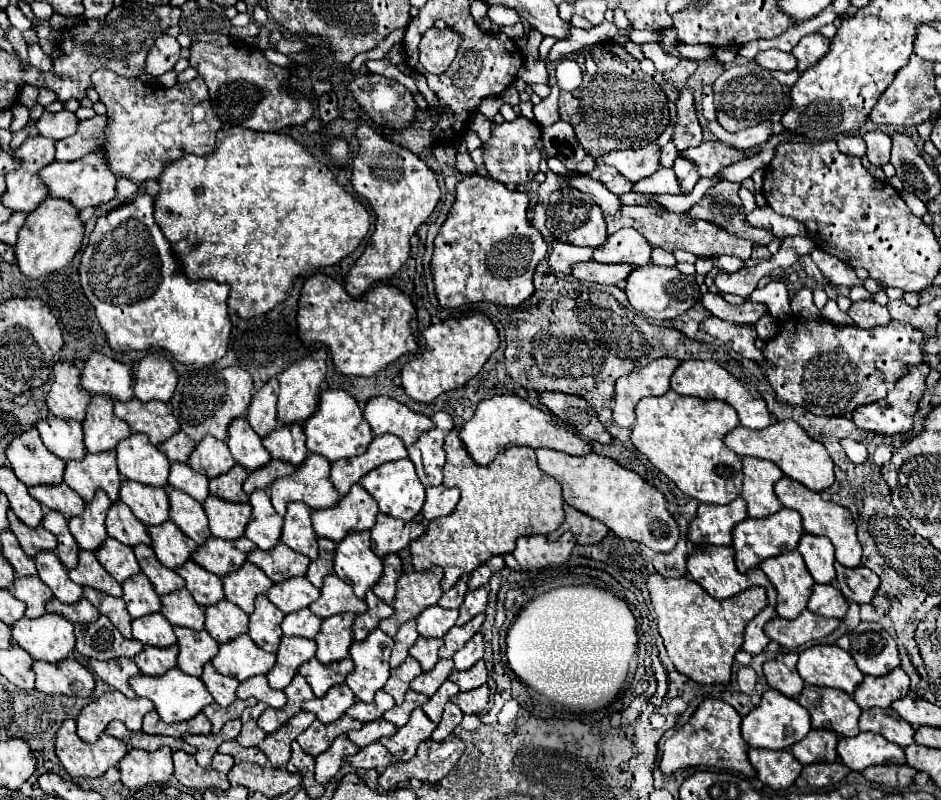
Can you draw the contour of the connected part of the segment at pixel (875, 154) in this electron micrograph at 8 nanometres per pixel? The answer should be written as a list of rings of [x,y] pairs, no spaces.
[[[869,131],[863,135],[863,141],[867,143],[867,157],[871,165],[883,167],[889,163],[889,151],[891,151],[891,137],[883,131]]]

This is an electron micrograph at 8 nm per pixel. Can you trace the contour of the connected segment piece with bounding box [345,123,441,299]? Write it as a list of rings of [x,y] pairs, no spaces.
[[[359,123],[355,135],[359,141],[359,153],[353,159],[351,185],[375,213],[375,231],[363,255],[355,261],[355,267],[351,267],[345,279],[347,293],[361,299],[373,287],[373,283],[393,277],[409,259],[409,239],[415,235],[419,225],[429,219],[439,203],[441,191],[437,185],[437,175],[409,149],[389,143],[389,139],[377,133],[369,123]]]

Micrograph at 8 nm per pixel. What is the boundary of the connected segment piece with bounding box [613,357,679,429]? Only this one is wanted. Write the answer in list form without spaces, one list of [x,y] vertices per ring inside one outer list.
[[[661,357],[641,371],[633,371],[617,379],[613,405],[613,419],[617,421],[617,425],[631,429],[635,423],[637,401],[649,395],[665,395],[669,391],[669,379],[677,367],[677,359]]]

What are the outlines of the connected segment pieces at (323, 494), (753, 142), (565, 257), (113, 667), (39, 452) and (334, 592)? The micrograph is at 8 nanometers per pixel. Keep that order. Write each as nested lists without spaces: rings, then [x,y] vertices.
[[[311,453],[305,459],[305,465],[297,467],[293,475],[277,479],[277,483],[269,487],[275,511],[279,515],[285,515],[287,503],[291,501],[303,501],[315,511],[337,505],[341,495],[335,491],[329,479],[329,471],[331,463],[327,459],[321,459],[321,455]]]
[[[765,121],[765,123],[759,123],[757,127],[751,127],[739,133],[729,133],[719,123],[709,123],[709,131],[715,135],[717,141],[723,141],[735,149],[747,151],[747,149],[763,145],[771,137],[771,123]]]
[[[561,241],[551,243],[551,253],[549,253],[549,267],[557,273],[569,275],[569,265],[577,261],[589,261],[593,255],[591,247],[577,247],[577,245],[567,245]]]
[[[91,659],[89,667],[93,673],[97,673],[111,689],[121,691],[125,697],[135,699],[135,691],[129,685],[129,679],[139,673],[139,667],[131,659],[111,659],[111,661],[97,661]]]
[[[35,427],[13,439],[13,443],[7,447],[7,459],[17,479],[27,487],[63,483],[65,463],[45,451]]]
[[[329,575],[323,581],[321,597],[315,603],[311,603],[309,609],[317,617],[327,619],[327,617],[333,617],[337,613],[361,615],[361,613],[367,611],[367,603],[357,599],[353,589],[343,579],[339,579],[337,575]]]

